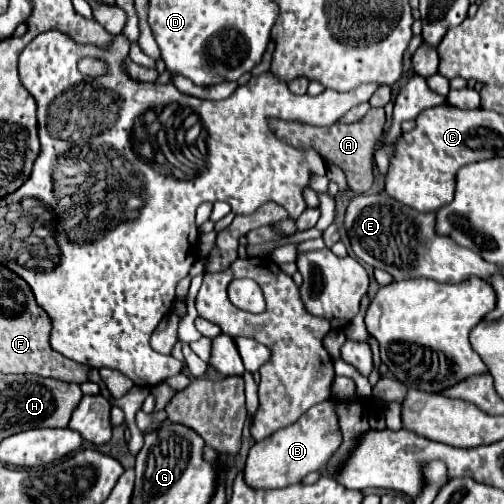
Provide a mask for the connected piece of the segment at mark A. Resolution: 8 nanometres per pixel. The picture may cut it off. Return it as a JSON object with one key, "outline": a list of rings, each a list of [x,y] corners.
{"outline":[[[370,109],[360,121],[356,123],[334,123],[332,127],[326,129],[318,129],[318,127],[310,127],[310,125],[296,125],[296,123],[284,123],[276,119],[274,131],[278,133],[278,137],[284,137],[284,141],[288,141],[290,145],[304,145],[304,147],[316,147],[324,161],[328,165],[338,165],[344,169],[346,179],[348,179],[348,187],[356,193],[368,193],[374,181],[372,175],[372,161],[374,161],[374,145],[378,141],[378,137],[384,131],[384,123],[386,123],[386,113],[384,109]]]}

